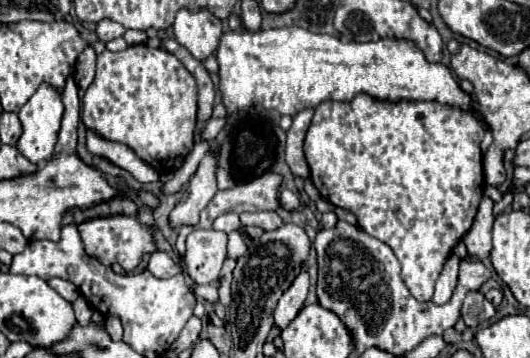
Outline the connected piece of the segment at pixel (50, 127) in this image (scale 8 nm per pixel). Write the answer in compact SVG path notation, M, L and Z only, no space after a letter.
M44 83L38 87L38 91L28 99L28 103L18 111L20 123L22 123L22 135L16 143L16 149L32 163L42 165L42 161L50 159L54 145L56 145L56 137L58 137L58 129L60 129L60 121L62 121L62 113L64 113L64 105L62 105L62 95L56 87Z

